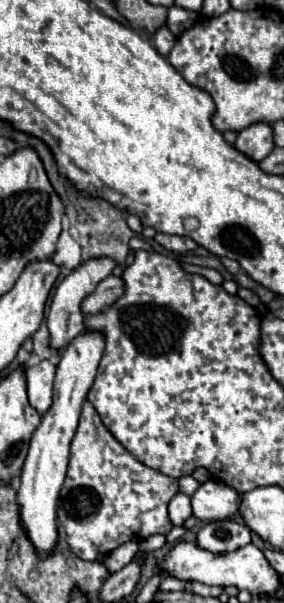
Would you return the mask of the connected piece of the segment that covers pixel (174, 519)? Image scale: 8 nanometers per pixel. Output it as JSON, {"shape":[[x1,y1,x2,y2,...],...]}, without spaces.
{"shape":[[177,492,169,502,169,520,173,526,181,526,191,516,191,498,183,492]]}

